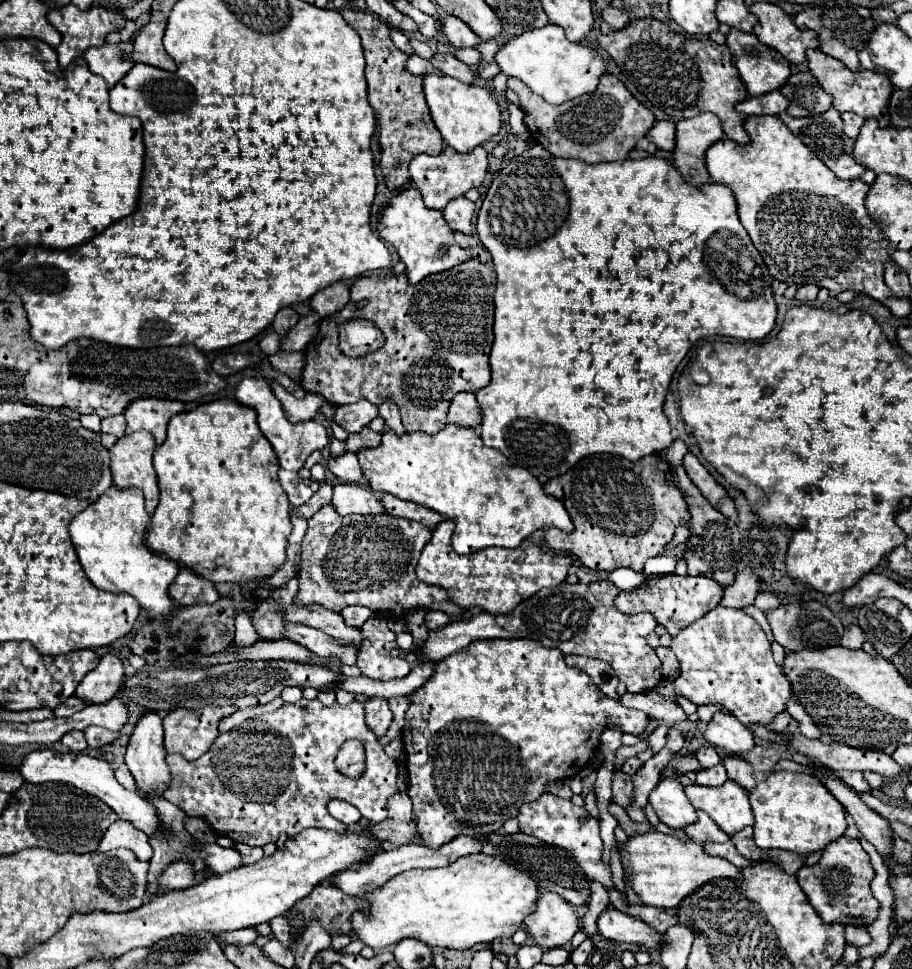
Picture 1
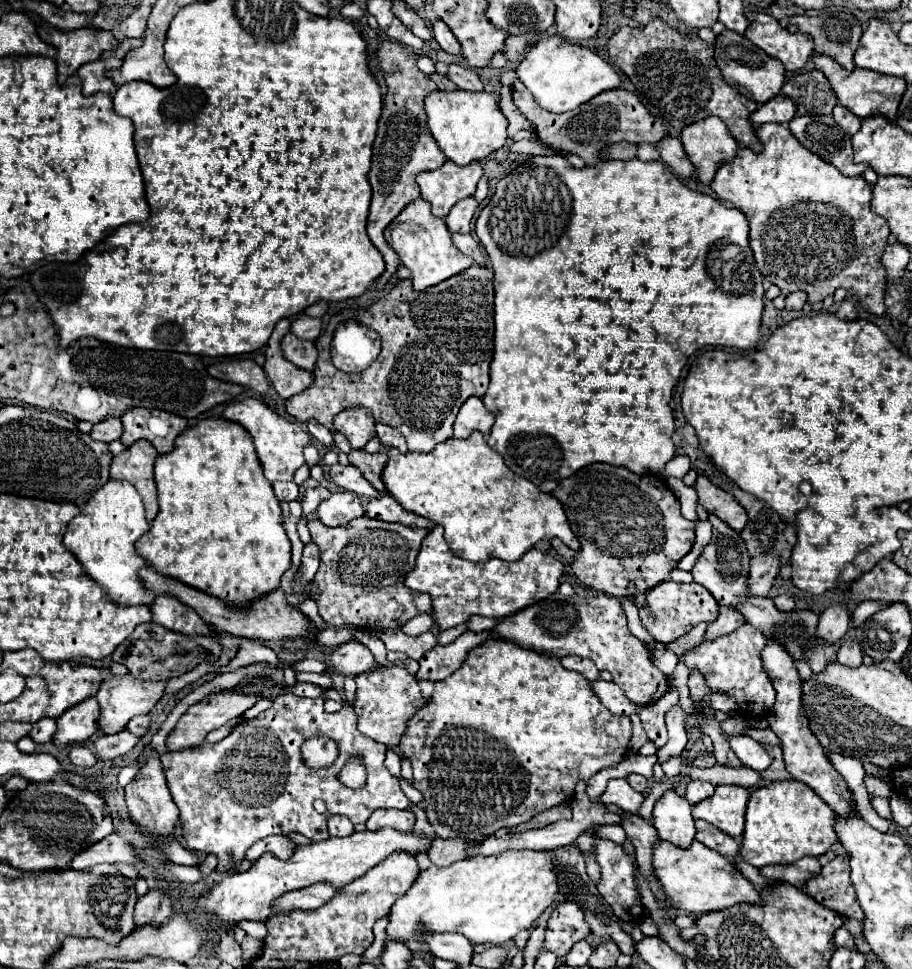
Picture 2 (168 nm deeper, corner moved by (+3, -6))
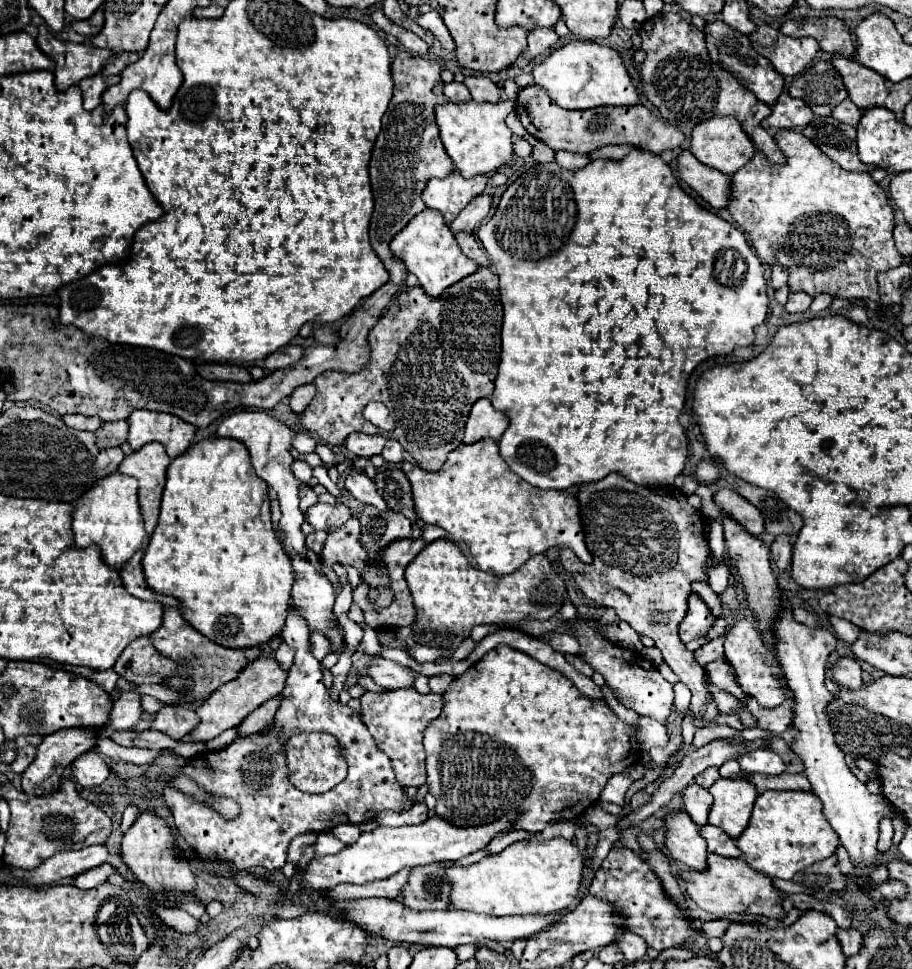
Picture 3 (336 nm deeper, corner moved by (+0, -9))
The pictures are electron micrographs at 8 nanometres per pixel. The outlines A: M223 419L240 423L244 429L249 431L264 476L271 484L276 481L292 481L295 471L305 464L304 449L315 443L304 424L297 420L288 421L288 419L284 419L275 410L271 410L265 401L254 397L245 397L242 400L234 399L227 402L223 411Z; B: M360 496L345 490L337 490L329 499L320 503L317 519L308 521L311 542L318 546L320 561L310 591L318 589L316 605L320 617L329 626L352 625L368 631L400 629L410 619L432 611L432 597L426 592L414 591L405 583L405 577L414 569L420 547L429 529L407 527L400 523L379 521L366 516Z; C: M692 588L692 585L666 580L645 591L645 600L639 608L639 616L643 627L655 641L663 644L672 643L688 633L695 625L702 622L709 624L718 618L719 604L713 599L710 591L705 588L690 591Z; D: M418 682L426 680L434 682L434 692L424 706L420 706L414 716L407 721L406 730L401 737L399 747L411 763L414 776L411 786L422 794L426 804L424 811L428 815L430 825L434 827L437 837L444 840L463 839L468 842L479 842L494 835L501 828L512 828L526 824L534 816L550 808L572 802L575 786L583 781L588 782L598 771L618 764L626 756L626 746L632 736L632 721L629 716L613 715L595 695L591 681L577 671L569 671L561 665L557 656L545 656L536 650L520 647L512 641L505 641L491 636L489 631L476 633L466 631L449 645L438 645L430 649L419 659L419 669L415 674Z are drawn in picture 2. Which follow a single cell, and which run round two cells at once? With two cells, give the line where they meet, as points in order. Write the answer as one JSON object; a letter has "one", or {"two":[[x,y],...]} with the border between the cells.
{"A":"one","B":{"two":[[365,516],[359,516],[350,522],[337,526],[328,526],[317,519]]},"C":"one","D":{"two":[[491,637],[472,647],[466,653],[459,666],[447,677],[434,682]]}}

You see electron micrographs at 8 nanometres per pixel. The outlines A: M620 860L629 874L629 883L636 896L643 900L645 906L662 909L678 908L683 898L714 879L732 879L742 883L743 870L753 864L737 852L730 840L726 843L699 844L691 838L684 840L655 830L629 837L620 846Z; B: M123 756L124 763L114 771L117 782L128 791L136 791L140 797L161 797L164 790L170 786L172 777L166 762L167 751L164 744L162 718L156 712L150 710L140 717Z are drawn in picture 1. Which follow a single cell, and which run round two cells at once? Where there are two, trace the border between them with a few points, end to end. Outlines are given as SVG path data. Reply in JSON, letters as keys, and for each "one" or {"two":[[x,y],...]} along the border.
{"A":{"two":[[703,844],[702,847],[707,852],[726,858],[742,871]]},"B":{"two":[[123,763],[134,780],[136,790]]}}

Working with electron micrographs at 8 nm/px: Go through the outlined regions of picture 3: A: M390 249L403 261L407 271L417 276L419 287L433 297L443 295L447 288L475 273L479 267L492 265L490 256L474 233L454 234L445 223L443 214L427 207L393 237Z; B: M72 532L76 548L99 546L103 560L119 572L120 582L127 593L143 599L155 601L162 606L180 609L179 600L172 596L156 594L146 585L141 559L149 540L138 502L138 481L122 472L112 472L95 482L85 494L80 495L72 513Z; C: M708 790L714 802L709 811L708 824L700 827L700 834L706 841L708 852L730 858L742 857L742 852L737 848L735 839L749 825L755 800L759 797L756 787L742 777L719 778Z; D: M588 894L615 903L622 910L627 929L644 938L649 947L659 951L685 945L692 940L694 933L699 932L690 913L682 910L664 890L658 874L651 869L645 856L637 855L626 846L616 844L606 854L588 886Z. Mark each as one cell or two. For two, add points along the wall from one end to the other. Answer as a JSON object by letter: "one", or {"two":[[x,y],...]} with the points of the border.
{"A":{"two":[[454,234],[460,249],[480,266]]},"B":{"two":[[143,549],[138,549],[119,570]]},"C":{"two":[[708,823],[720,827],[734,840]]},"D":"one"}

